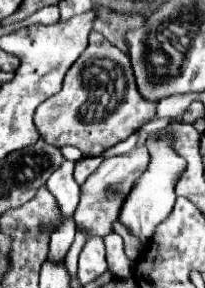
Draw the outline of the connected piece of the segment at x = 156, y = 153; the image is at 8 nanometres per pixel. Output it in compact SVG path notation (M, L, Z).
M165 135L159 137L157 141L147 141L147 149L149 149L149 165L145 169L145 173L135 181L133 189L129 191L129 195L125 197L121 211L119 211L119 221L131 229L133 235L137 235L143 243L143 247L149 243L149 237L153 237L153 229L169 217L173 205L175 205L175 183L179 181L181 173L185 171L185 159L171 147L173 143L173 135Z

